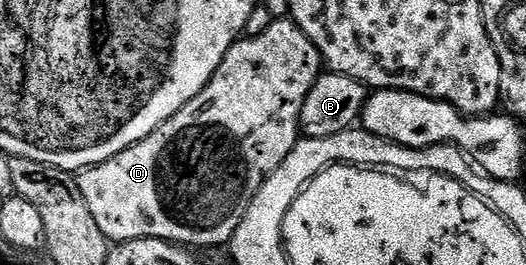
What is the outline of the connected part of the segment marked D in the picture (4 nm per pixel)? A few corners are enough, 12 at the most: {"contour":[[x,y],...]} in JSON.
{"contour":[[243,36],[143,141],[77,170],[112,243],[229,246],[297,147],[320,51]]}

